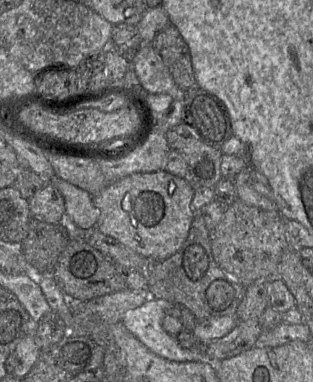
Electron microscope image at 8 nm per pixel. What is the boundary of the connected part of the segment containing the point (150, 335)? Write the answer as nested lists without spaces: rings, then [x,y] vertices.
[[[149,297],[141,306],[127,311],[122,317],[125,328],[155,355],[173,362],[206,360],[204,351],[181,347],[176,337],[162,327],[162,320],[169,304]]]

